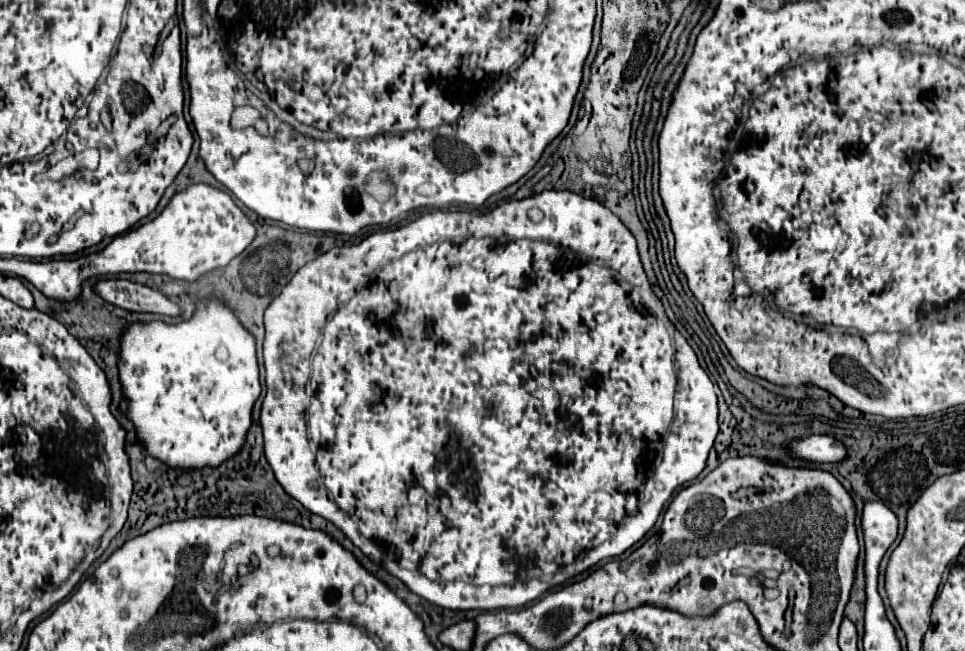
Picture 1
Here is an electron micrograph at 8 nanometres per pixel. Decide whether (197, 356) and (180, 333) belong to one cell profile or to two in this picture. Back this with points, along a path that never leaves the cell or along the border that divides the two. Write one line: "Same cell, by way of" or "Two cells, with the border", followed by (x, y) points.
Same cell, by way of (187, 345)

